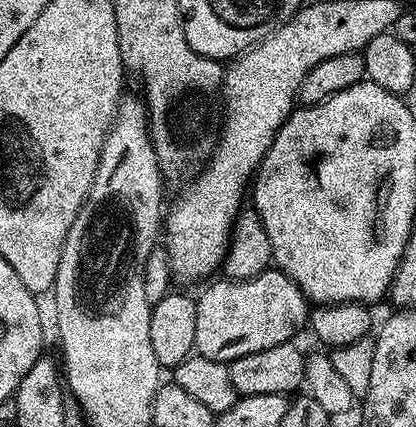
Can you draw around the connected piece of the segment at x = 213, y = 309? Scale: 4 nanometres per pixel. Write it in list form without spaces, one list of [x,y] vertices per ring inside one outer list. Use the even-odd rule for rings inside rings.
[[[267,270],[251,280],[218,278],[210,283],[196,296],[194,350],[197,355],[229,364],[231,360],[244,358],[244,354],[289,344],[301,328],[307,327],[308,301],[281,270]]]

